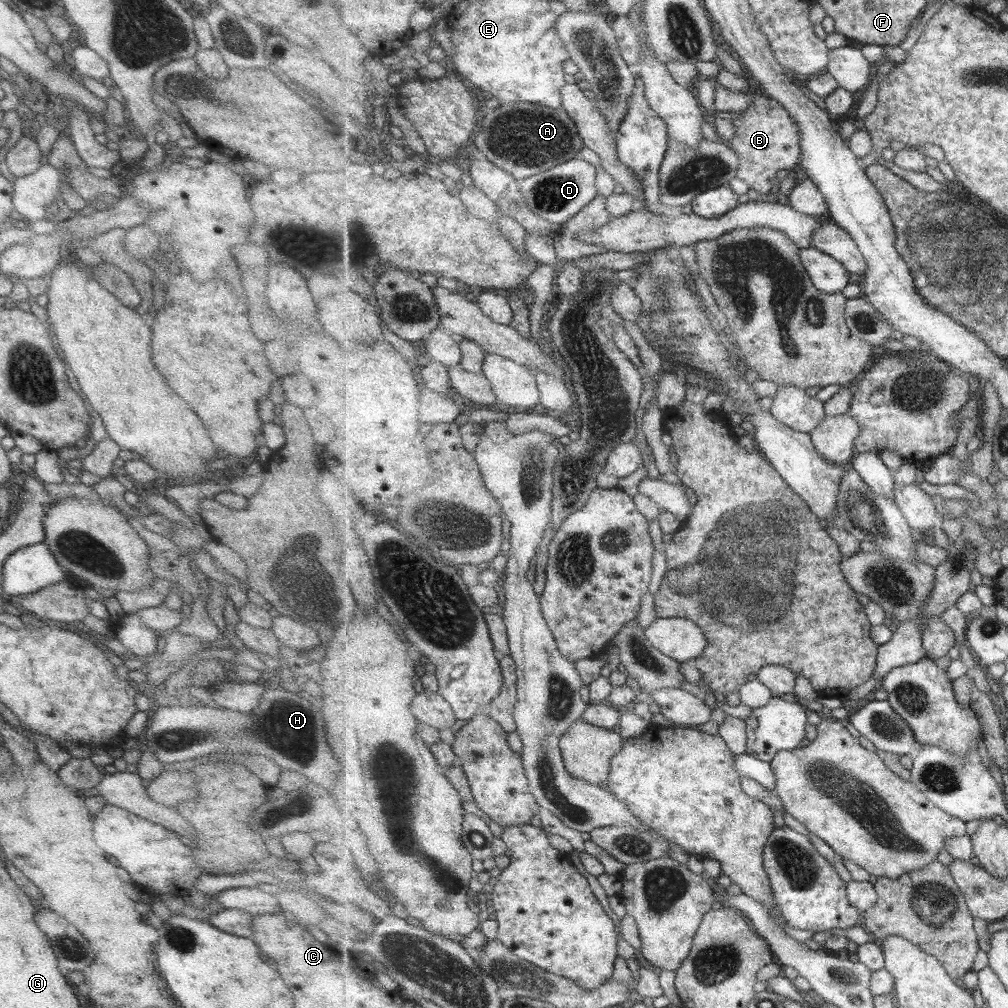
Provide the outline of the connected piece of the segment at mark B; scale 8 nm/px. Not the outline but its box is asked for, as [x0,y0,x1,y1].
[728,94,801,198]

